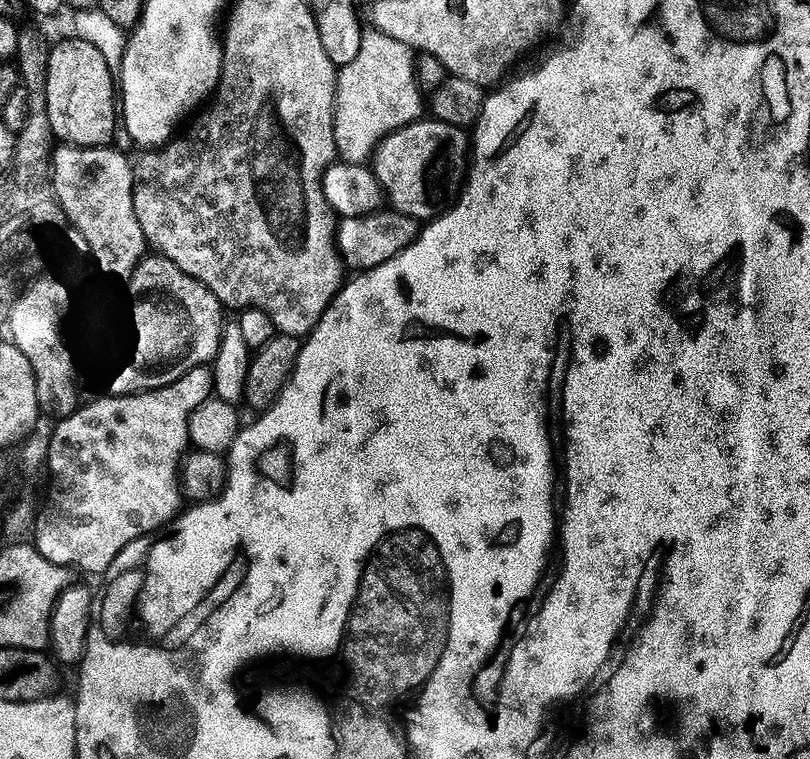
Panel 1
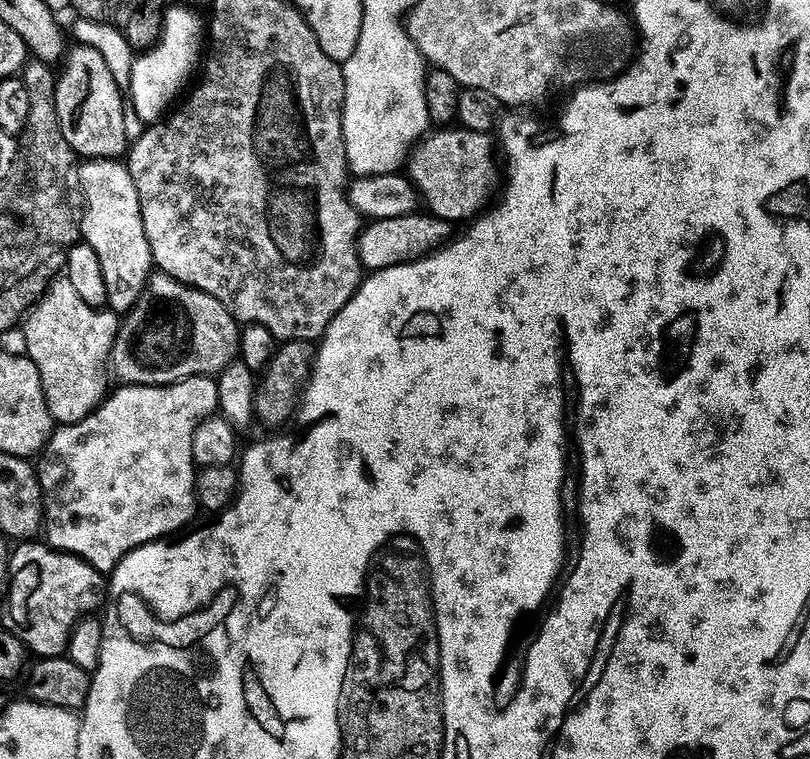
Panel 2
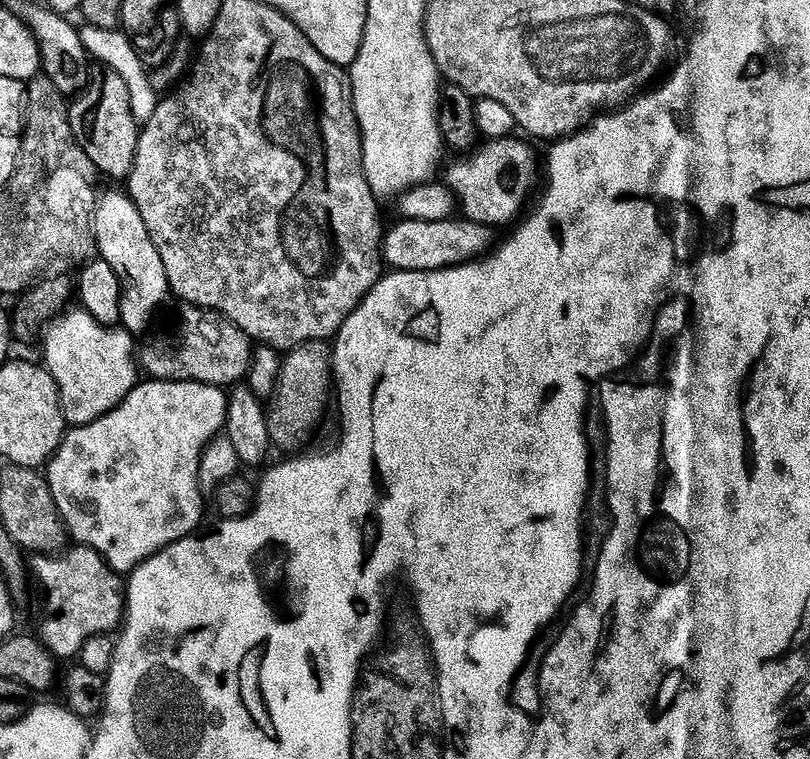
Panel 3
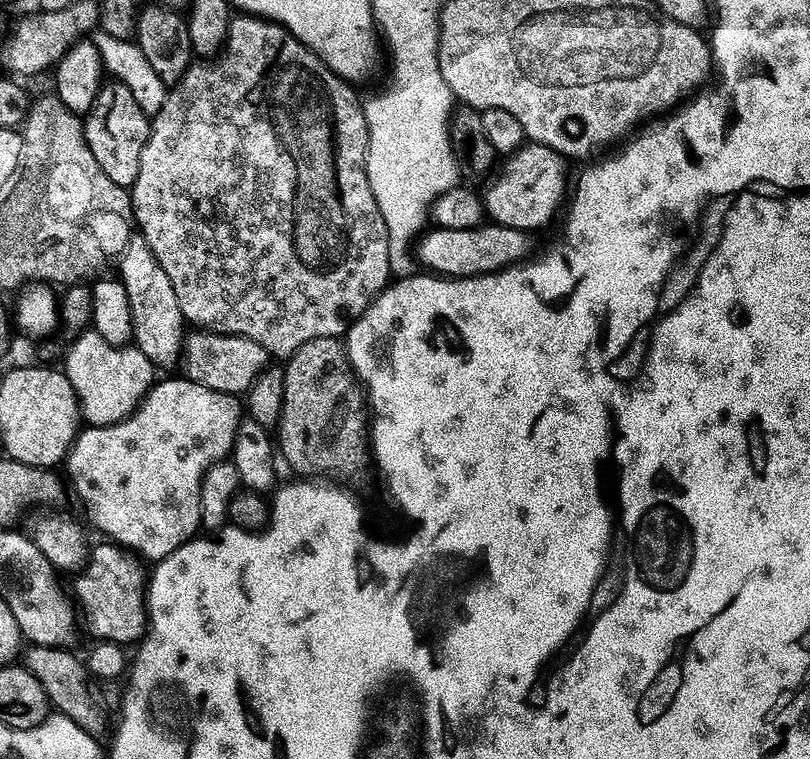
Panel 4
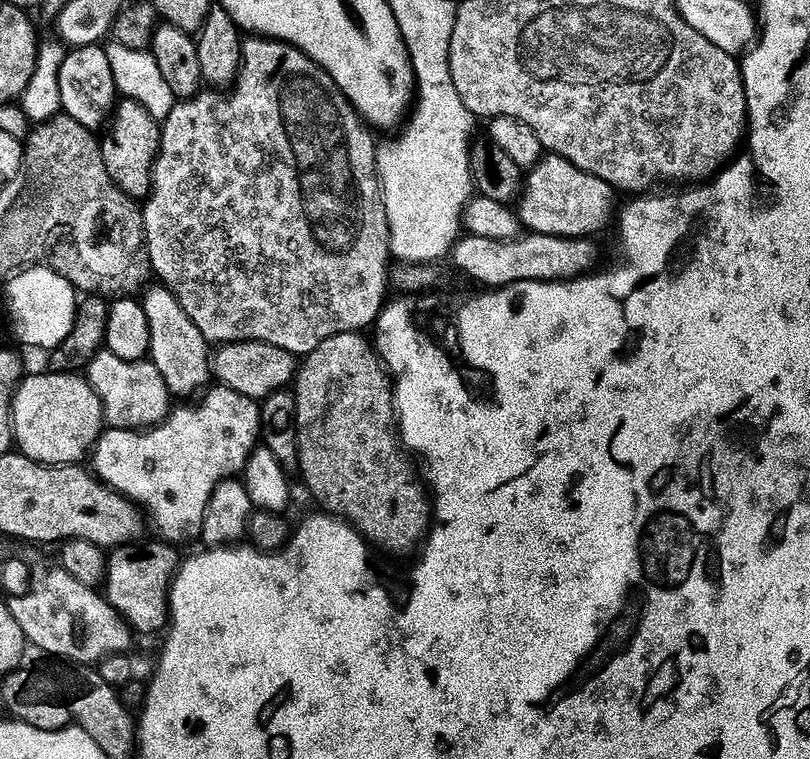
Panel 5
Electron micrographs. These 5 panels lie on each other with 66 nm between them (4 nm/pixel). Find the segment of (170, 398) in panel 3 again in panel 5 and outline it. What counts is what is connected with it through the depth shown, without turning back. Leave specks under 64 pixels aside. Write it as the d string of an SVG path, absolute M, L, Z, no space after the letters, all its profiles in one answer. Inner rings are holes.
M219 382L213 383L200 398L197 404L184 402L181 408L173 407L160 423L143 430L105 427L90 449L90 468L96 479L143 509L151 526L160 531L161 541L195 541L202 530L206 502L210 502L214 486L218 486L220 480L243 473L249 454L258 444L260 406L257 401Z

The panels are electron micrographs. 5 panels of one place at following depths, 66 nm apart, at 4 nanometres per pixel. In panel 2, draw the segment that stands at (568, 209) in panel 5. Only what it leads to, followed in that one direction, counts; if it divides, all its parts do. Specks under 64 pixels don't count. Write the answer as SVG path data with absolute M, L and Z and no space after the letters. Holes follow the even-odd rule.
M444 126L434 132L425 135L409 151L406 176L417 193L428 199L427 211L439 220L457 222L463 216L475 217L493 199L492 191L498 188L498 156L493 139L487 132L471 132L459 126Z

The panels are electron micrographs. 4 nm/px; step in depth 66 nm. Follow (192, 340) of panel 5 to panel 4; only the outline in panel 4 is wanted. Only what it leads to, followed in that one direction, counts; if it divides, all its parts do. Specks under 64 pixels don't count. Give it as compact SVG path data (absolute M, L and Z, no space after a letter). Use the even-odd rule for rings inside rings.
M140 234L133 235L128 241L118 257L118 263L118 278L126 286L126 298L130 298L132 337L135 346L156 366L172 364L175 360L177 363L184 350L186 321L178 306L174 286L170 286L170 278L166 278L166 270L158 266L150 246Z

